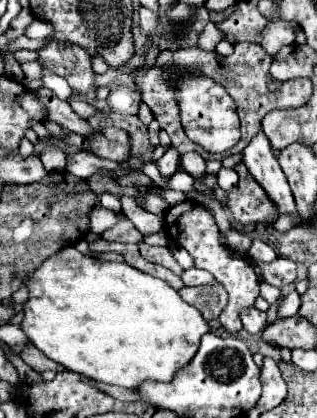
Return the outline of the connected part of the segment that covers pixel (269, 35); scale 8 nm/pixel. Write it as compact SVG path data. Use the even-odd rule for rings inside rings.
M277 20L277 22L269 22L263 32L261 32L261 46L267 54L275 56L279 52L279 48L283 46L289 46L295 42L295 34L293 34L293 24L291 22L283 22L283 20Z

